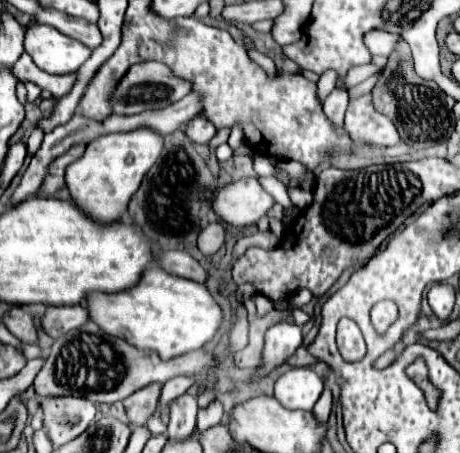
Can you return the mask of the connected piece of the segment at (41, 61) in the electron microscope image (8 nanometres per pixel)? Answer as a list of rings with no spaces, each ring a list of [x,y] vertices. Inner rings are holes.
[[[43,24],[27,28],[25,50],[33,62],[49,74],[75,74],[91,56],[91,48]]]

